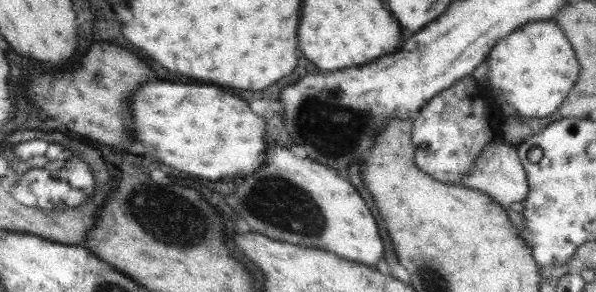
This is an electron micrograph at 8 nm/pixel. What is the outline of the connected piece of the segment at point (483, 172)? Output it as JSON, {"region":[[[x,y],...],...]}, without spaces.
{"region":[[[499,139],[491,141],[480,151],[480,154],[474,157],[472,168],[461,176],[459,185],[484,193],[491,198],[491,201],[500,205],[504,210],[508,210],[510,203],[521,203],[525,199],[528,192],[526,176],[516,155],[515,146]]]}

